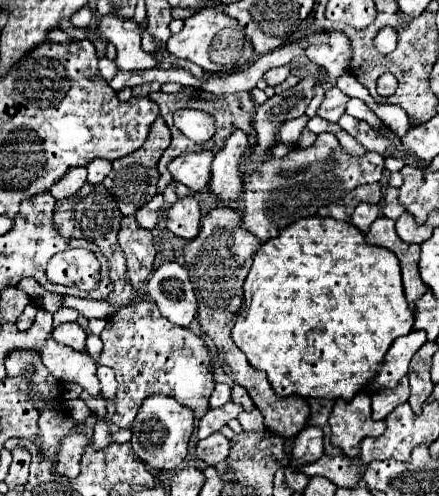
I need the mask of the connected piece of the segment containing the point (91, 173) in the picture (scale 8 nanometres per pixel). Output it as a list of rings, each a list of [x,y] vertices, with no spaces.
[[[98,158],[98,160],[92,160],[92,162],[86,166],[86,170],[88,170],[88,182],[90,182],[90,184],[102,184],[102,180],[110,174],[112,164],[110,164],[108,160]]]

